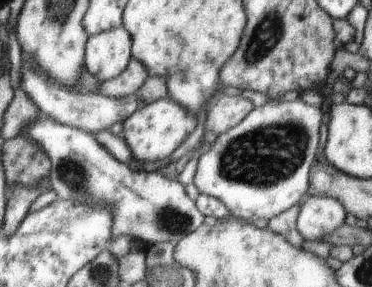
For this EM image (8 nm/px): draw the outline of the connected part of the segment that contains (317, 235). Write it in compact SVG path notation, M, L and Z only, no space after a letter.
M317 191L306 195L297 219L297 230L307 241L324 241L345 224L348 212L333 197Z

